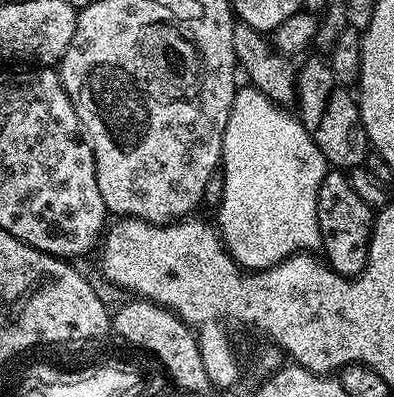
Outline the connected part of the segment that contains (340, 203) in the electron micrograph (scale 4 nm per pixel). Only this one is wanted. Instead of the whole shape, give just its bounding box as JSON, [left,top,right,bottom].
[317,170,373,275]

